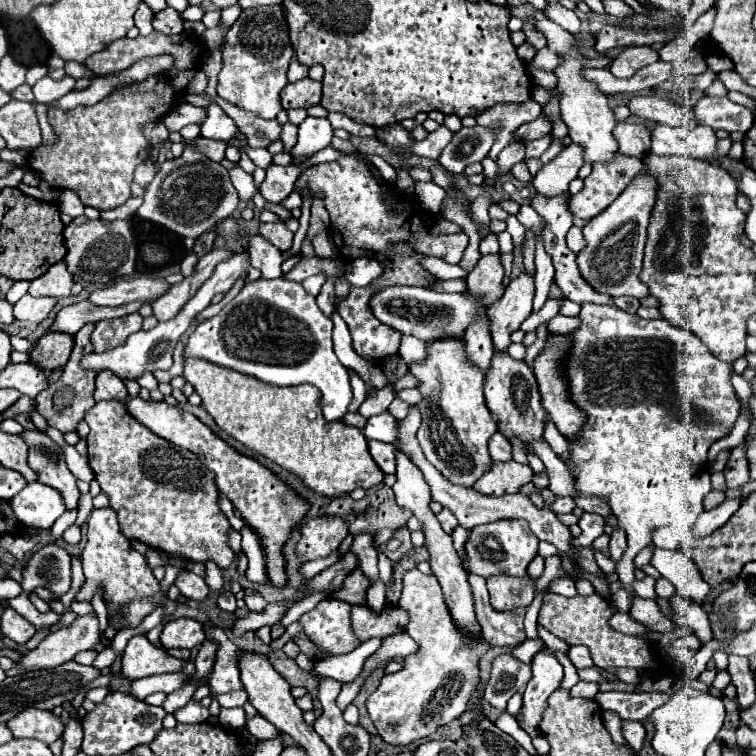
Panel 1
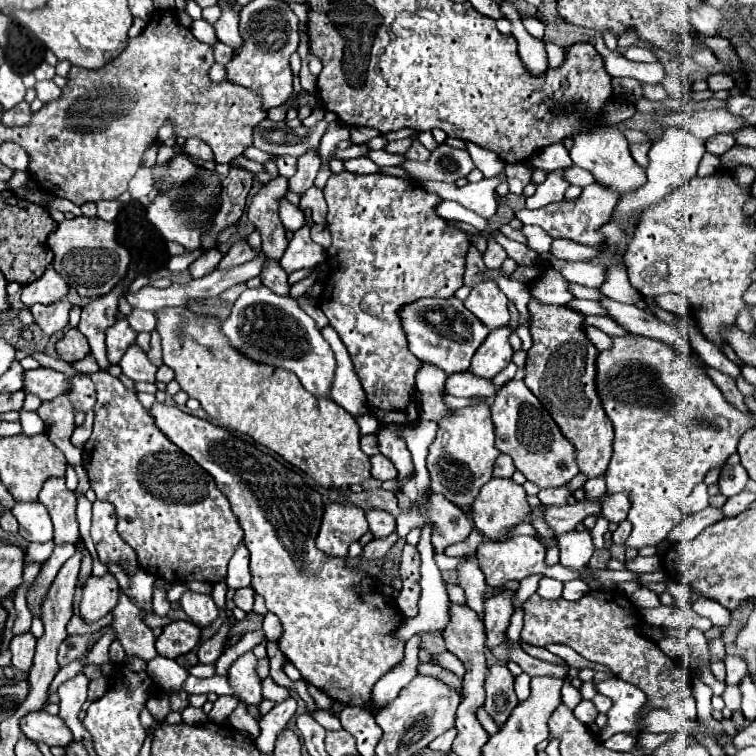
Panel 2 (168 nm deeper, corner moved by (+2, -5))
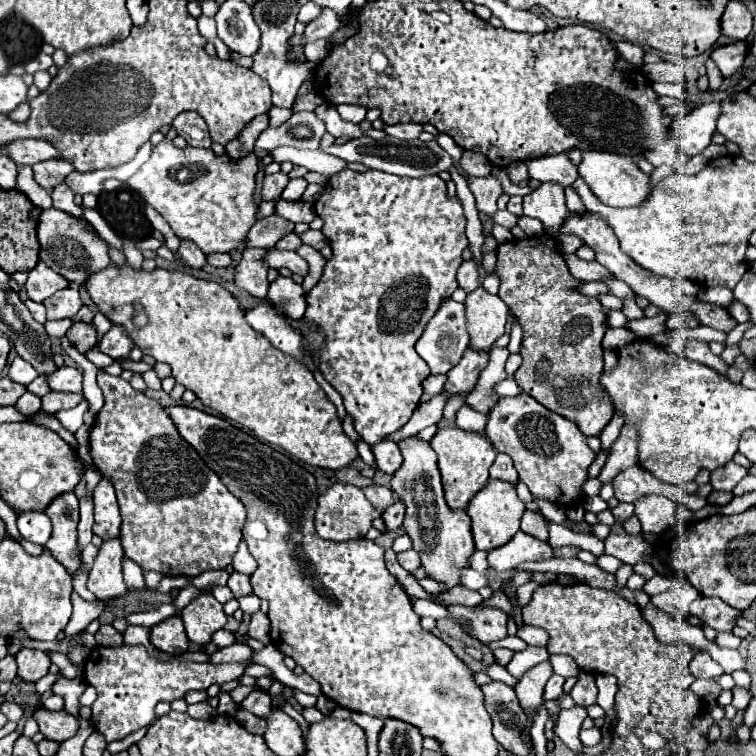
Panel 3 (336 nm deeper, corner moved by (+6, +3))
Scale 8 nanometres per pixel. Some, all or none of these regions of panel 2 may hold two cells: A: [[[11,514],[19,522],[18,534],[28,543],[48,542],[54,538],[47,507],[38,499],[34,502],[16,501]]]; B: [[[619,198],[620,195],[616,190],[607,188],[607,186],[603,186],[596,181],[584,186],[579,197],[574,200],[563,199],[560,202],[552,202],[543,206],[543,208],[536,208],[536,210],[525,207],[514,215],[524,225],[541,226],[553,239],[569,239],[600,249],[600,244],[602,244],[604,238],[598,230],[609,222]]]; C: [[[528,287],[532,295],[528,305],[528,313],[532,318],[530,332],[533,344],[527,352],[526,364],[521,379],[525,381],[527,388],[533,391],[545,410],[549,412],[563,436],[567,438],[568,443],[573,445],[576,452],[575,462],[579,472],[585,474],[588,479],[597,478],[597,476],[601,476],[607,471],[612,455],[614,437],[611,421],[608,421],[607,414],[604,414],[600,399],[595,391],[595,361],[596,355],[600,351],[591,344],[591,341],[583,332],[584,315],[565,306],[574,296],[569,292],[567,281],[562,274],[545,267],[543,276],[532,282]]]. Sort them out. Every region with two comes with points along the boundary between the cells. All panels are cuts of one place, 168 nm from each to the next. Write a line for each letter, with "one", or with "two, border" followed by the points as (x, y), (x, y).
A: one
B: one
C: two, border (532, 298), (534, 297), (543, 303), (564, 305)

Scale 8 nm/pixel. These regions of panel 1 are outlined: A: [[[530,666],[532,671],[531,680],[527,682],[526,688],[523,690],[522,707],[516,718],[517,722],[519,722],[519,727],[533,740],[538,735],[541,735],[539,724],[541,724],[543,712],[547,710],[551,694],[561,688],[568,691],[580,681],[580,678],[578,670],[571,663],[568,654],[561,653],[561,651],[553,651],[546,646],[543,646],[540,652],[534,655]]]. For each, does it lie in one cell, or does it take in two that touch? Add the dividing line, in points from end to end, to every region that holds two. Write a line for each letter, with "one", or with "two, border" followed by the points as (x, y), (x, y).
A: two, border (540, 652), (551, 653), (560, 663), (563, 669), (562, 680), (558, 686), (560, 688)

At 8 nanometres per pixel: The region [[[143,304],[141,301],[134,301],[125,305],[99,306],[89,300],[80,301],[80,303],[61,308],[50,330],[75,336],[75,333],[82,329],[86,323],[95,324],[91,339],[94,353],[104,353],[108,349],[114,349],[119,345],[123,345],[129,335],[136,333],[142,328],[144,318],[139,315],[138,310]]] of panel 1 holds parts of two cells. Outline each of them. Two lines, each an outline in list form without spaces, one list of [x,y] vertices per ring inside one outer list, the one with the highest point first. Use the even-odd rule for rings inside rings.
[[[89,300],[80,301],[61,308],[50,330],[75,336],[86,323],[96,324],[101,320],[125,317],[138,312],[143,304],[141,301],[134,301],[125,305],[99,306]]]
[[[139,312],[111,320],[101,320],[95,324],[92,334],[94,353],[104,353],[125,343],[129,335],[142,328],[144,318]]]

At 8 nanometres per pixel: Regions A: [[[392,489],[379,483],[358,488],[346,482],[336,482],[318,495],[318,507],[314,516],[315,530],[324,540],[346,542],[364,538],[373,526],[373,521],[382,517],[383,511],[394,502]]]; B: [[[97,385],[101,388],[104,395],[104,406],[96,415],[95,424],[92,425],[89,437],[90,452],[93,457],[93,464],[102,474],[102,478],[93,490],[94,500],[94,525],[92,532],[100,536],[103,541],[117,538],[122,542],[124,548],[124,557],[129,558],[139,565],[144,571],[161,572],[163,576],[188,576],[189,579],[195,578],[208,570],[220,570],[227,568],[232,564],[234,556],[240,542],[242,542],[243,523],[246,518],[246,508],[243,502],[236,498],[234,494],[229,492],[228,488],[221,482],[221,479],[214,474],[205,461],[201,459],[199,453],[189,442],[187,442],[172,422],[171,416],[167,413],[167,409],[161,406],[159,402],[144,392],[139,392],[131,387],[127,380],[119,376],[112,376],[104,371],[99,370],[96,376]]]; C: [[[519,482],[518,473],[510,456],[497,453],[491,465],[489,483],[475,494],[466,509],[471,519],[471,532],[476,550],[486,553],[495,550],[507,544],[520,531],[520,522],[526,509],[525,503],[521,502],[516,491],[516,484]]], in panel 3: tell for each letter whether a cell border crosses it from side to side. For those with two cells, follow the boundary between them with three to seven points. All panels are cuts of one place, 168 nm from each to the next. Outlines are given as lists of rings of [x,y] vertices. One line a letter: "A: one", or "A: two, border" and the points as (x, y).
A: two, border (362, 489), (365, 497), (382, 511)
B: two, border (103, 477), (107, 476), (111, 480), (117, 498), (121, 519), (119, 538)
C: two, border (490, 479), (506, 481), (515, 487)

